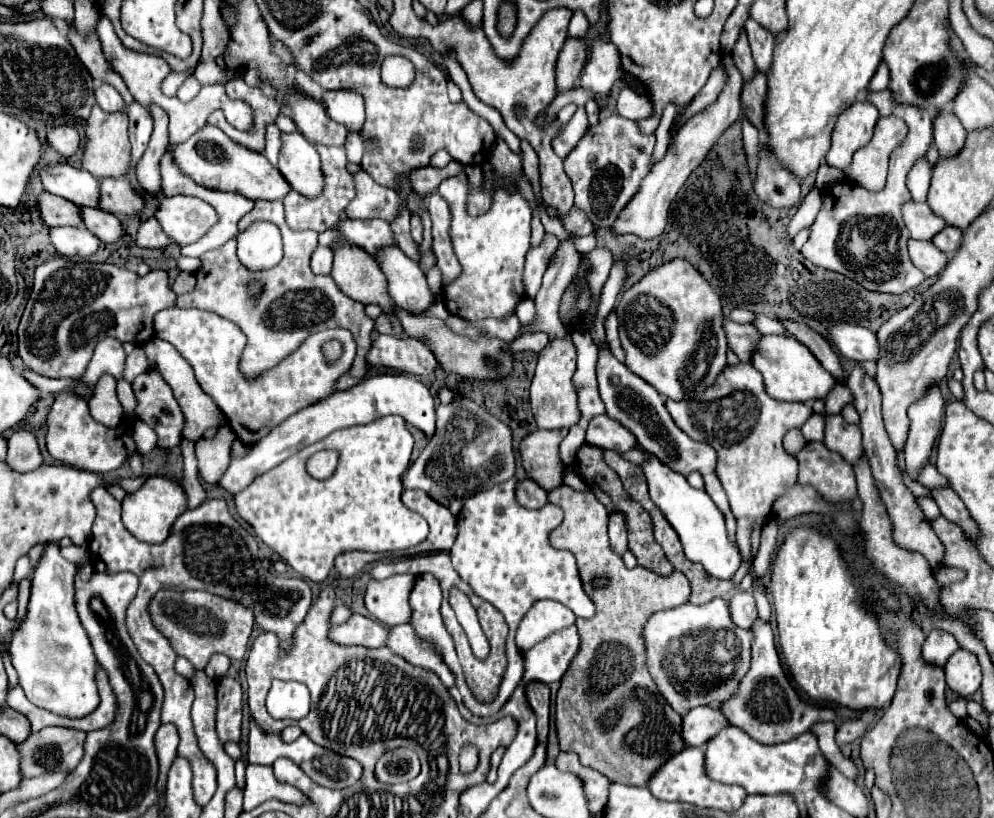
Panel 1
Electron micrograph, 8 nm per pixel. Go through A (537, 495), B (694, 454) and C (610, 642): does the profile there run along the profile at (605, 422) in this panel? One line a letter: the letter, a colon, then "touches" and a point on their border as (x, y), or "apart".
A: apart
B: touches (623, 426)
C: touches (612, 450)

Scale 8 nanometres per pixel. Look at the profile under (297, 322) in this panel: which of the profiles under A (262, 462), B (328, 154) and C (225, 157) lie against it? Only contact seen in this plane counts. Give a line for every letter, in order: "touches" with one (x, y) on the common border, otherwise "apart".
A: touches (353, 385)
B: touches (291, 227)
C: touches (269, 200)

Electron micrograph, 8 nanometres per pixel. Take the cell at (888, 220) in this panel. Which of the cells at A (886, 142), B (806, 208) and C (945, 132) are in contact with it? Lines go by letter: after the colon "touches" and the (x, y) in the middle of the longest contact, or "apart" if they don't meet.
A: touches (887, 163)
B: touches (818, 210)
C: touches (932, 128)

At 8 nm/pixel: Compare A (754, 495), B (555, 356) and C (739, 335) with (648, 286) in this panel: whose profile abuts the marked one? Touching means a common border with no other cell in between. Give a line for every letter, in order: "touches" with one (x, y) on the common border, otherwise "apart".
A: touches (699, 393)
B: apart
C: touches (724, 332)

